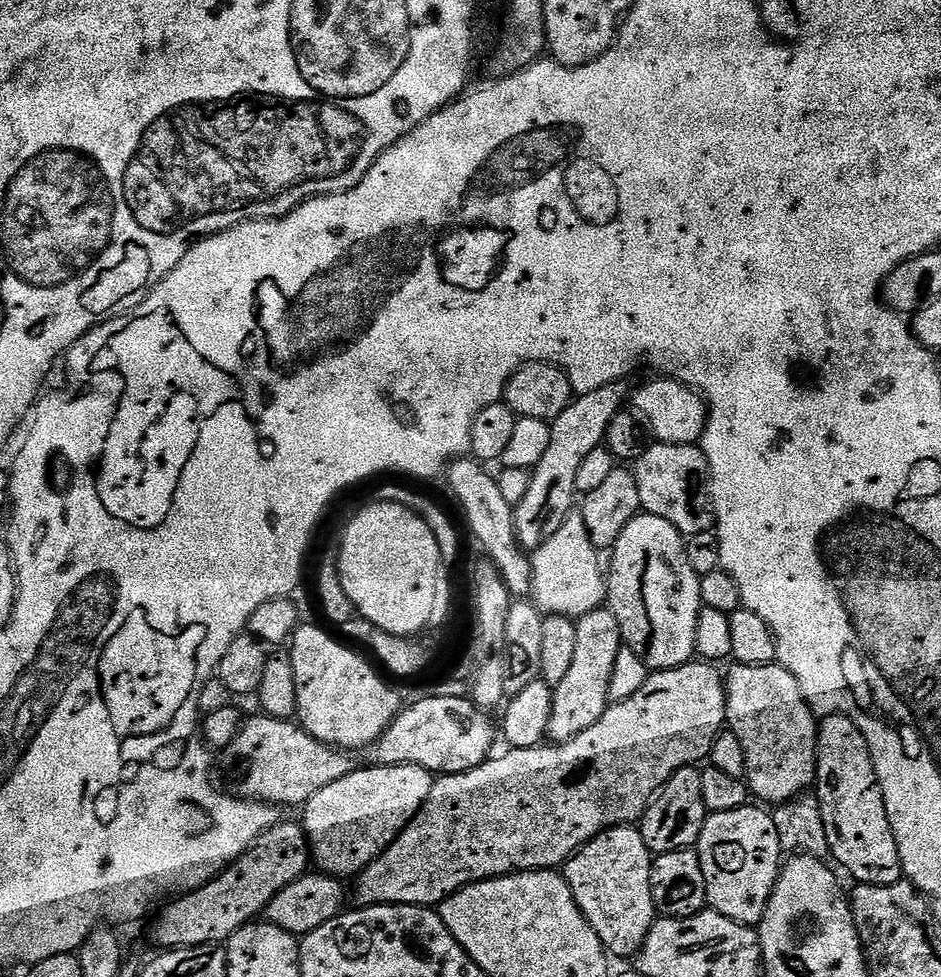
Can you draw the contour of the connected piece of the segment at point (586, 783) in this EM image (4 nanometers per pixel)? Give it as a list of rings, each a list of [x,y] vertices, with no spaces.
[[[689,662],[680,668],[653,671],[649,675],[648,681],[642,686],[642,690],[638,690],[638,694],[630,694],[630,698],[609,703],[606,714],[602,714],[602,718],[598,718],[598,722],[594,722],[594,726],[590,726],[590,730],[582,730],[582,734],[578,734],[578,738],[570,738],[570,742],[539,748],[509,747],[508,753],[501,760],[489,758],[477,768],[471,768],[469,772],[459,772],[453,776],[441,775],[433,783],[430,798],[426,798],[422,810],[418,810],[418,814],[402,830],[400,837],[378,859],[370,862],[370,866],[366,866],[364,871],[355,877],[357,900],[355,903],[360,906],[370,904],[439,906],[442,901],[453,896],[458,890],[462,890],[468,884],[477,884],[479,880],[491,880],[493,876],[511,876],[513,872],[559,869],[567,864],[575,852],[579,852],[600,832],[611,828],[632,826],[643,820],[644,812],[652,803],[656,793],[679,768],[699,765],[701,763],[699,760],[707,761],[711,757],[714,742],[728,719],[726,694],[724,693],[725,677],[716,668],[719,667],[708,662]]]

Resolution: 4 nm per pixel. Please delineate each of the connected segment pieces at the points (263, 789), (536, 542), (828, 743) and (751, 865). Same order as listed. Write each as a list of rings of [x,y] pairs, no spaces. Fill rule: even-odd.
[[[255,714],[243,721],[238,738],[226,750],[228,768],[236,775],[235,791],[246,800],[260,800],[264,804],[307,804],[318,790],[326,790],[330,782],[346,778],[346,774],[361,767],[357,753],[334,748],[314,738],[299,723],[279,720],[273,716]]]
[[[617,382],[610,386],[602,386],[602,390],[594,390],[585,396],[577,395],[571,404],[558,414],[558,418],[551,421],[550,447],[546,454],[542,454],[542,462],[531,469],[532,481],[530,490],[526,490],[526,498],[515,505],[516,538],[521,549],[535,550],[541,548],[562,526],[568,513],[573,511],[575,500],[578,500],[576,483],[578,482],[578,469],[582,461],[590,455],[595,448],[605,443],[610,422],[625,407],[630,396],[629,385]]]
[[[826,716],[819,721],[816,733],[816,782],[814,795],[820,801],[822,822],[826,822],[826,838],[831,859],[836,859],[856,884],[890,886],[901,883],[904,868],[900,865],[898,842],[886,814],[886,802],[870,758],[870,750],[862,730],[848,716]]]
[[[745,806],[738,810],[726,810],[708,815],[694,851],[700,855],[702,874],[706,874],[708,908],[739,924],[756,926],[766,914],[766,906],[772,897],[776,879],[780,876],[782,849],[780,835],[772,821],[772,812],[763,807],[760,807],[761,809],[752,807]]]

